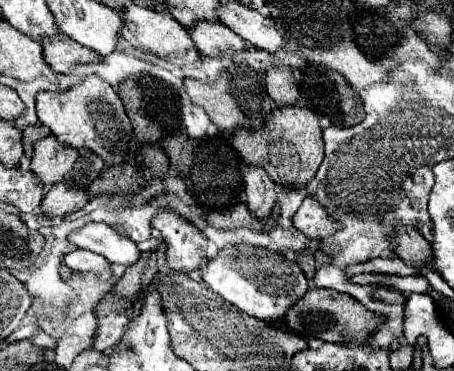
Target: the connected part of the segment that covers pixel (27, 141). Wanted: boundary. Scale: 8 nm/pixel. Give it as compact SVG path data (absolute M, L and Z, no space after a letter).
M27 125L23 129L23 147L25 147L27 157L33 155L33 143L43 139L45 135L47 135L47 127L41 127L41 125Z

